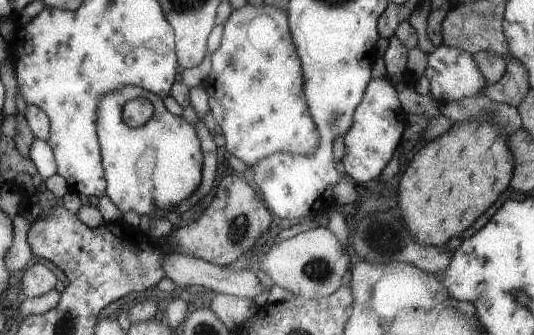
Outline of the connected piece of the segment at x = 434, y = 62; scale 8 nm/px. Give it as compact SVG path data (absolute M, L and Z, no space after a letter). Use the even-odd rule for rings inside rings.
M444 44L427 56L425 77L431 84L431 96L440 106L464 97L478 98L488 86L469 52Z

